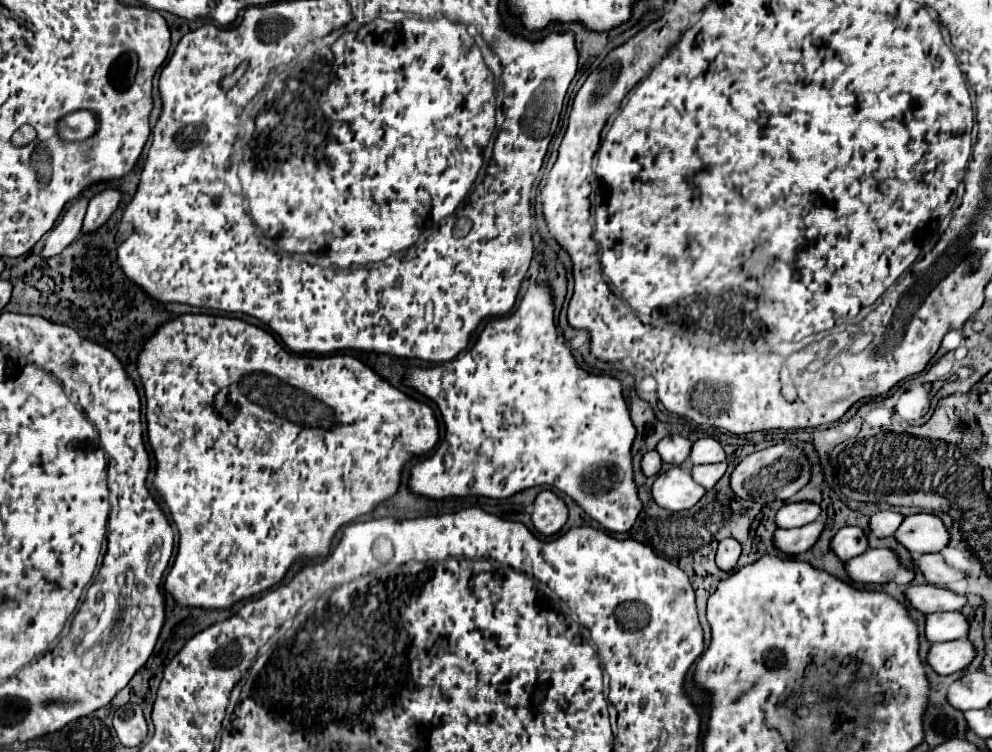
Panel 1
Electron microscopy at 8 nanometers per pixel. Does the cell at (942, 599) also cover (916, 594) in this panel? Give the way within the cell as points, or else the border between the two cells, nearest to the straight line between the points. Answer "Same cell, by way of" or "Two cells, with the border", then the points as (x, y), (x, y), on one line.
Same cell, by way of (929, 593)

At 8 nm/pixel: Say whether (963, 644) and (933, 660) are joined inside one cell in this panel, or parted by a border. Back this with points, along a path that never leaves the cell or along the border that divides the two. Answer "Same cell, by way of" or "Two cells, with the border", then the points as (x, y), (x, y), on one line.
Same cell, by way of (948, 656)

